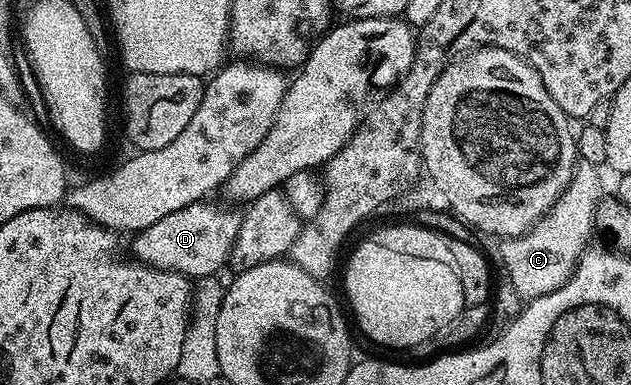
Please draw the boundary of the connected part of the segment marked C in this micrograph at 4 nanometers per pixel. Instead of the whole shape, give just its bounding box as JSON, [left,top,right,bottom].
[501,163,603,302]

